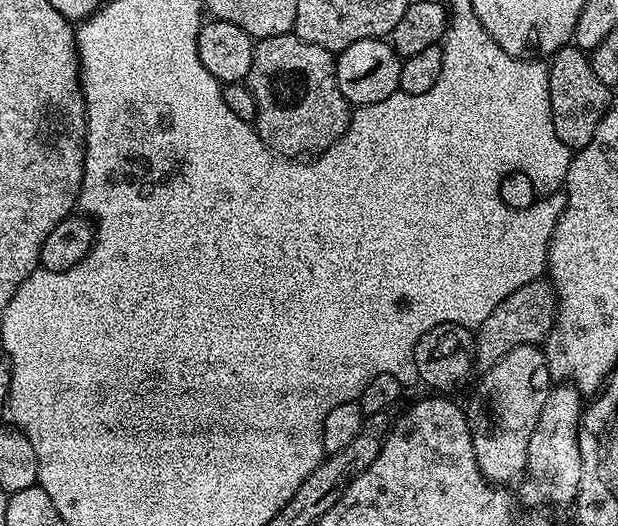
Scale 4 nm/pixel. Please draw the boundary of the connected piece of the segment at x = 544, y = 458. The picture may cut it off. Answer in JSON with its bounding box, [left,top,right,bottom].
[522,385,585,509]

